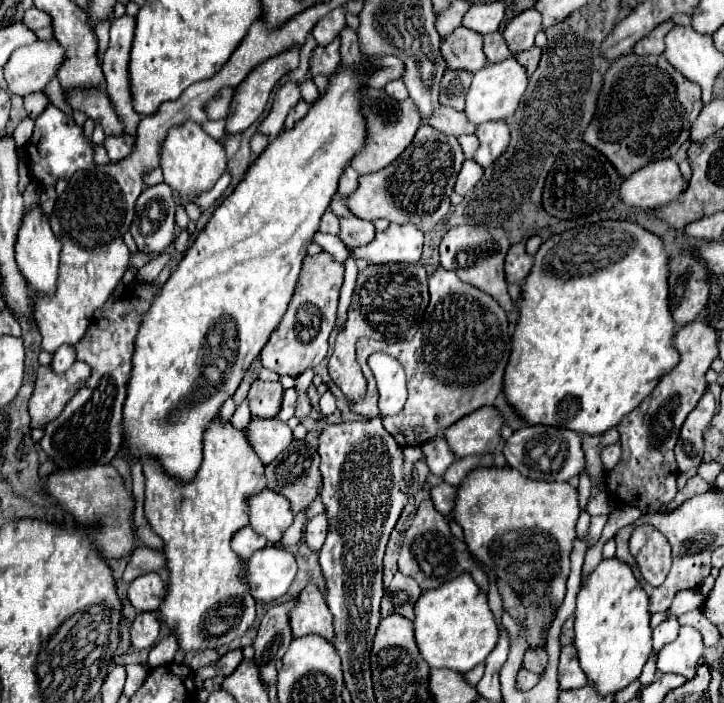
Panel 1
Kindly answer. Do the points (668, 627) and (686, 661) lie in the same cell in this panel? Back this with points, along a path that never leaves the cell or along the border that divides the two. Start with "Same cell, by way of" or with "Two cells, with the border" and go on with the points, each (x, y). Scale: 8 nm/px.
Two cells, with the border (657, 654), (668, 642), (672, 642), (673, 639), (676, 639), (677, 633), (679, 632), (679, 626)

